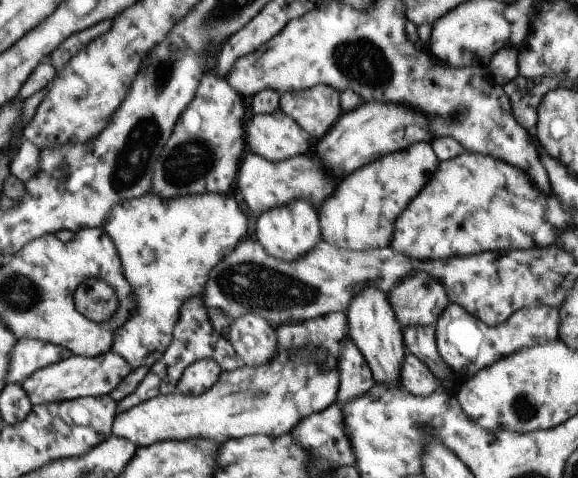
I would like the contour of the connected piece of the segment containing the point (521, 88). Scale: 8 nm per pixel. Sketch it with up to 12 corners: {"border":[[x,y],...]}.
{"border":[[517,73],[500,87],[514,121],[533,136],[539,103],[558,78]]}

